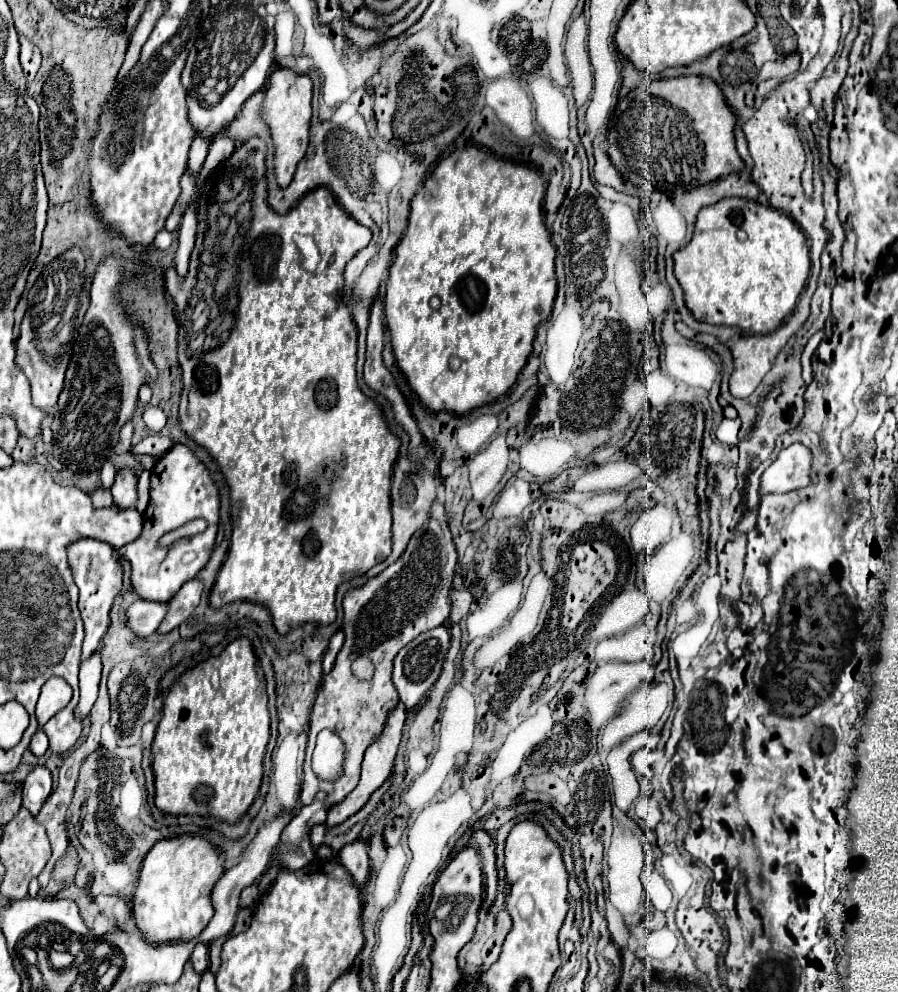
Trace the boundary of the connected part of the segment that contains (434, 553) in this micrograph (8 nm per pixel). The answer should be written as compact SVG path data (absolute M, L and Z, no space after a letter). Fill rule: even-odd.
M436 499L430 509L430 519L420 527L406 551L398 557L396 563L386 567L378 577L368 579L364 587L350 589L344 595L344 623L346 641L342 651L336 657L334 669L324 675L322 689L314 701L310 715L310 737L304 763L304 785L302 785L302 803L310 805L318 791L326 793L326 807L340 803L360 781L360 765L366 747L382 733L390 709L398 703L398 693L392 683L392 661L402 645L416 639L420 633L444 625L450 615L450 591L454 569L458 565L456 547L452 533L448 529L444 505ZM358 657L368 657L374 665L374 675L370 681L354 677L350 665ZM322 729L332 729L346 747L346 757L342 765L342 775L336 781L320 779L312 771L312 751L316 735Z

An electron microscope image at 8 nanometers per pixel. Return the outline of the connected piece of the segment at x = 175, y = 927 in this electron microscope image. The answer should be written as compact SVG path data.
M190 835L158 841L142 861L138 885L132 895L132 917L144 939L152 945L196 939L212 919L210 891L222 873L222 857L210 841Z

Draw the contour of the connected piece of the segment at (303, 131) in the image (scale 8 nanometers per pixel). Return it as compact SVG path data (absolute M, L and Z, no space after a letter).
M274 69L268 77L268 87L264 91L260 113L274 141L276 183L280 189L284 189L290 185L296 165L304 157L308 147L308 129L310 129L310 117L312 117L312 79L308 75L298 75L290 69Z

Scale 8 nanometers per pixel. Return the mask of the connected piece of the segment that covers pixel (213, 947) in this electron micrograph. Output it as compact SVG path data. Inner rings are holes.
M224 937L216 939L210 943L210 971L216 973L220 969L220 951L222 951L222 945L224 945Z

